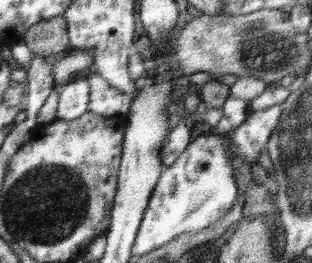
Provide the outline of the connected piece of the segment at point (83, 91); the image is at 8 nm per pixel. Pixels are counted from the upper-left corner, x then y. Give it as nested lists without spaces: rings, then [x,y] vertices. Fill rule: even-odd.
[[[85,75],[76,77],[59,88],[59,102],[56,118],[75,120],[85,114],[89,106],[89,80]]]

